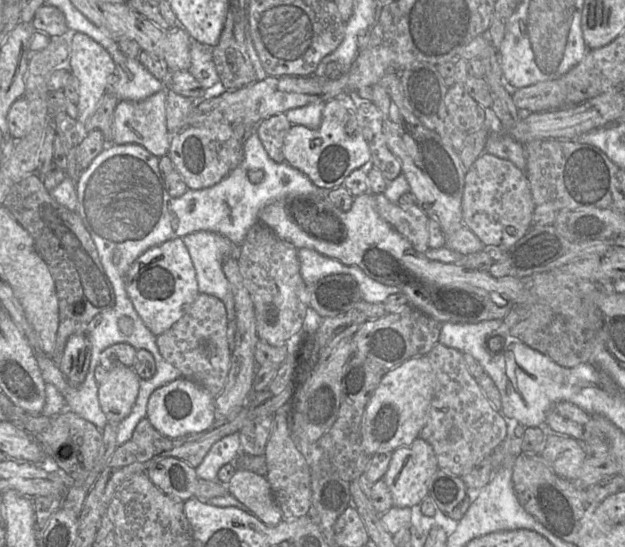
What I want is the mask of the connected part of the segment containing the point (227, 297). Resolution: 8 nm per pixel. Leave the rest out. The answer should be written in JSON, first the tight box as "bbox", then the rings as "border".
{"bbox":[182,231,239,353],"border":[[[209,231],[193,232],[184,236],[182,239],[189,251],[191,261],[195,268],[199,293],[212,295],[221,300],[225,305],[228,320],[227,341],[232,353],[236,334],[234,295],[232,288],[223,273],[222,262],[227,256],[235,256],[237,258],[239,247],[233,245],[225,236]]]}

